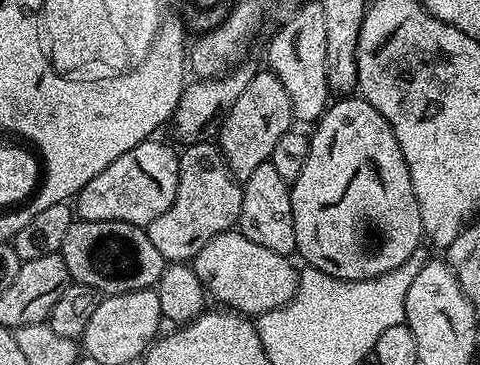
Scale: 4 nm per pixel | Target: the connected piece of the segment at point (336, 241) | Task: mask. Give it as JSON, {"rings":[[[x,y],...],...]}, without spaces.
{"rings":[[[346,95],[335,100],[327,108],[326,112],[318,118],[313,129],[314,133],[309,134],[310,150],[307,162],[304,163],[299,177],[290,185],[292,223],[296,231],[297,256],[302,256],[309,268],[324,271],[324,275],[332,275],[336,279],[344,279],[345,281],[363,281],[379,277],[396,267],[400,267],[405,261],[409,261],[419,252],[418,244],[423,244],[424,241],[422,220],[420,219],[420,207],[416,203],[416,195],[412,191],[412,179],[408,175],[408,163],[404,159],[404,151],[400,151],[400,143],[396,143],[396,135],[388,123],[388,119],[384,119],[384,115],[380,115],[380,111],[376,111],[376,107],[372,107],[372,103],[368,103],[361,95]]]}

